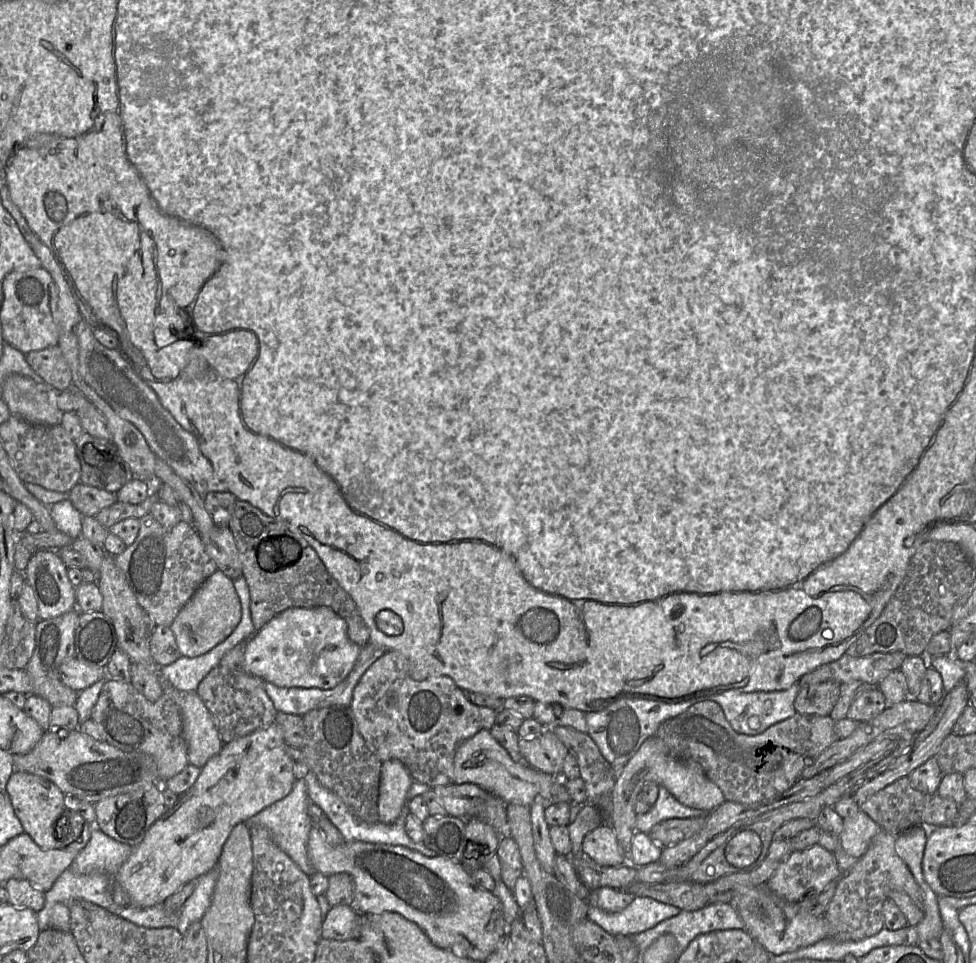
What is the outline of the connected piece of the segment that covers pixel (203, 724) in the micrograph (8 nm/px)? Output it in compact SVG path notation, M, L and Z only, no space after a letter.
M180 691L178 706L190 764L202 768L224 746L212 715L196 692Z

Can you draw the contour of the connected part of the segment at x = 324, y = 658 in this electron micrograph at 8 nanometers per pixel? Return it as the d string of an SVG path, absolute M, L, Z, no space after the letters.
M328 607L290 608L256 631L246 643L243 668L265 682L279 687L332 689L352 671L362 646L352 642L347 635L347 622Z

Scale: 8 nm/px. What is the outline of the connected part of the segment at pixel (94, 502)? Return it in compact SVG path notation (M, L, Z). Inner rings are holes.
M82 483L76 484L68 494L68 499L82 516L95 516L102 509L118 502L116 493Z

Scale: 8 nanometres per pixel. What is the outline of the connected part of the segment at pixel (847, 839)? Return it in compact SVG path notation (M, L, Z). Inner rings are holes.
M859 810L854 816L844 819L843 831L839 836L841 847L848 855L860 859L880 830L872 818Z

